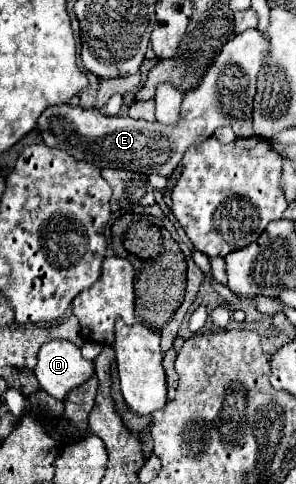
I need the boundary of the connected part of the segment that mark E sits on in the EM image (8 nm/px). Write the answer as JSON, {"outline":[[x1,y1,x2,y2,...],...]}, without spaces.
{"outline":[[246,30,230,38,216,62,208,68,200,86,184,96,182,118,176,126,134,120,130,116,104,116,96,108,84,110,64,104,52,106,40,114,40,136,46,146,66,150,78,160,92,162,98,168,126,168,142,174,170,176,180,164,184,150,204,138,210,138,220,126,232,126,240,138,254,136,252,98,256,94,256,76,268,56,268,40,260,30]]}

